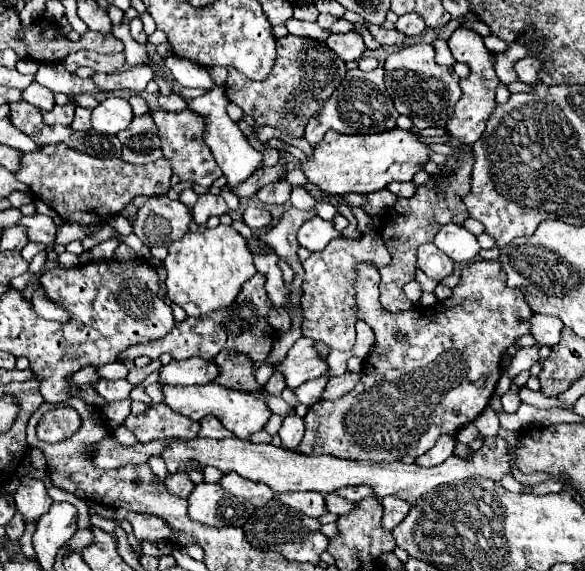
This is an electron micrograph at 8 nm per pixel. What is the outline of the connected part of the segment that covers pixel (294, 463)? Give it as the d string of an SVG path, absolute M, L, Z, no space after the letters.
M498 436L486 438L484 446L472 456L472 460L462 460L458 456L450 456L438 466L432 468L420 468L416 464L404 464L404 462L372 462L372 460L342 460L336 456L304 456L296 454L272 444L250 444L240 438L224 438L224 440L212 440L212 438L194 438L194 440L178 440L172 446L168 446L162 454L166 468L170 474L176 472L176 468L188 464L190 460L200 462L202 466L216 466L222 472L236 472L248 480L264 482L268 484L274 494L292 492L292 490L314 490L314 492L334 492L344 486L358 486L368 484L376 492L376 496L392 496L404 498L408 504L416 504L422 494L430 492L432 488L464 478L492 478L500 482L504 474L510 474L510 464L506 458L506 442Z

